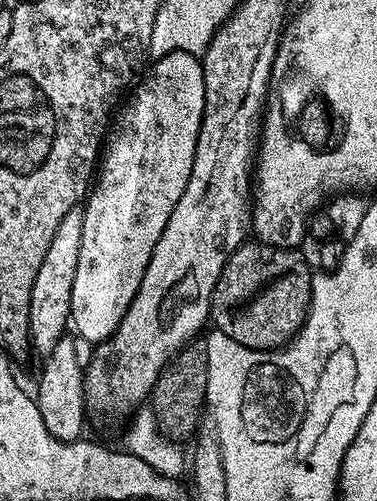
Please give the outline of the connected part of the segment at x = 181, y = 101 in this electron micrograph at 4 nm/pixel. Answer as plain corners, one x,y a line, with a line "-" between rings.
175,51
171,55
156,58
152,64
144,70
143,76
136,82
135,88
128,94
128,97
130,96
129,102
125,106
122,104
112,118
111,128
103,141
103,152
99,157
99,168
96,170
95,180
92,182
87,200
83,205
85,211
83,215
83,237
79,239
79,261
78,266
75,267
75,283
71,287
69,320
72,328
77,328
77,331
75,331
76,336
87,339
91,343
100,343
107,340
119,327
123,315
127,315
127,311
139,291
139,283
147,271
151,251
155,247
155,243
159,243
159,235
163,235
163,227
167,227
167,219
171,219
171,211
175,211
175,203
179,203
179,195
183,195
183,187
187,187
187,179
191,179
191,163
195,159
195,143
199,139
199,127
203,119
203,103
205,102
201,57
196,53

